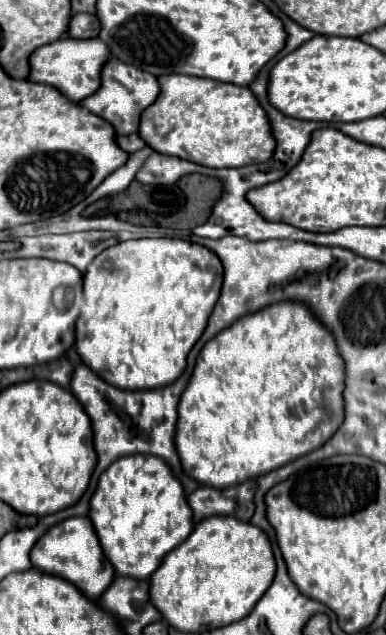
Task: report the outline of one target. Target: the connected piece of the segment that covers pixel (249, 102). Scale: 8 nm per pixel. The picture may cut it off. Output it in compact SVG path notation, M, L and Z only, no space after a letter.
M176 73L159 77L159 87L161 93L157 101L151 103L149 109L141 113L141 121L139 121L139 135L157 153L179 157L203 167L243 167L253 163L265 163L273 155L275 141L269 135L271 129L267 123L267 115L247 87Z

